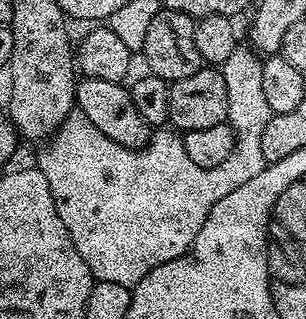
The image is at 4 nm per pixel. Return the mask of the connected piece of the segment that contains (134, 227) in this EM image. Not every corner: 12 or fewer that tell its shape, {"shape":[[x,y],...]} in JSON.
{"shape":[[241,44],[231,156],[161,132],[140,150],[69,114],[36,165],[96,281],[183,256],[211,208],[265,170],[274,112]]}

